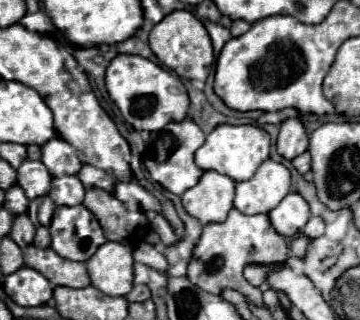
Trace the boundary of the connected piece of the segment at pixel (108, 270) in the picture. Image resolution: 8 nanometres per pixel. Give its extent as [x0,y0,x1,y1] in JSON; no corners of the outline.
[87,241,133,297]

